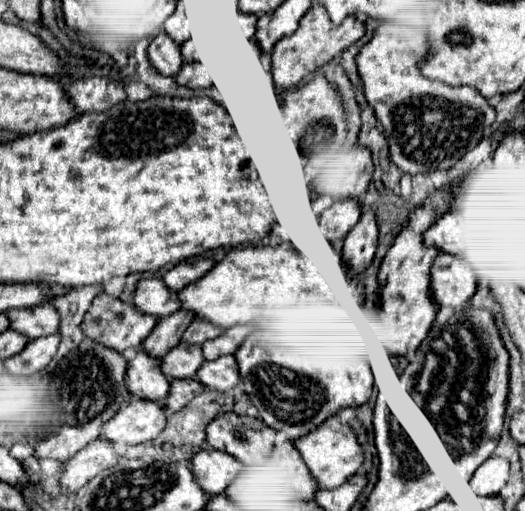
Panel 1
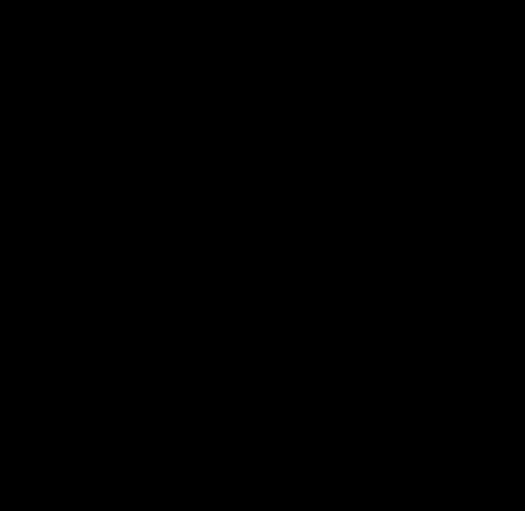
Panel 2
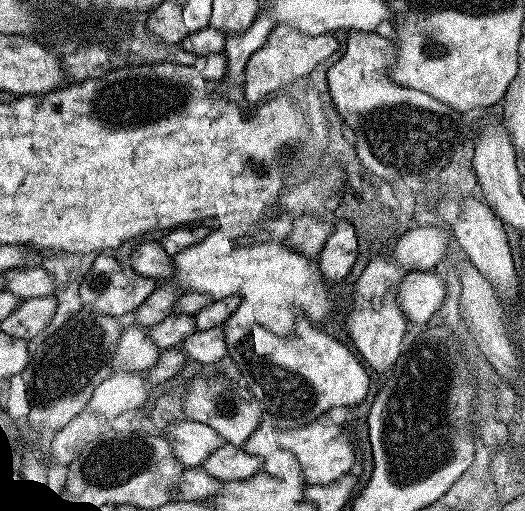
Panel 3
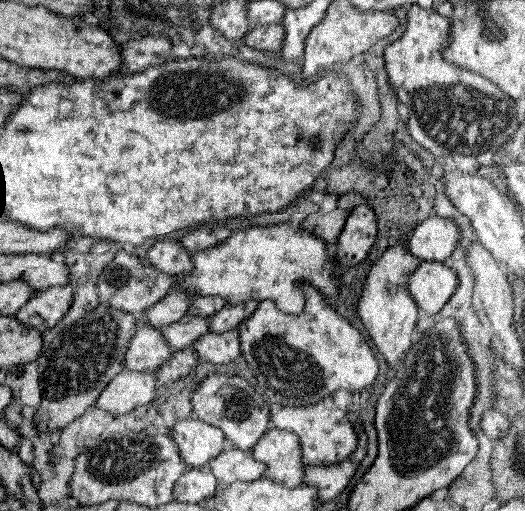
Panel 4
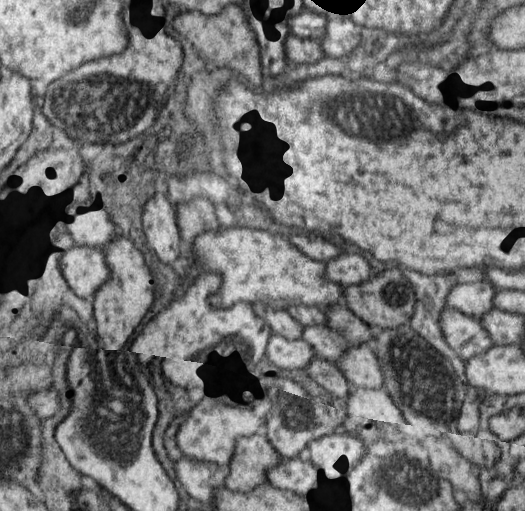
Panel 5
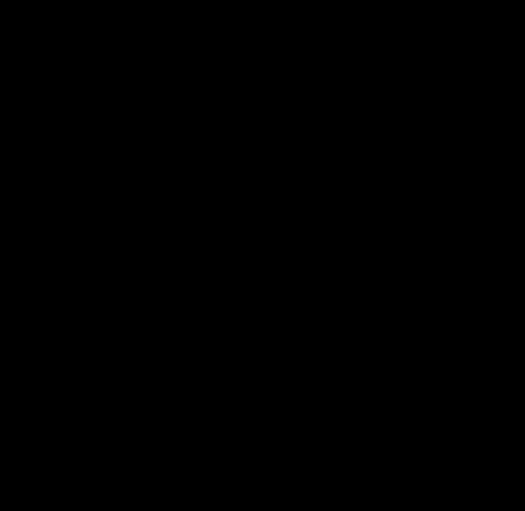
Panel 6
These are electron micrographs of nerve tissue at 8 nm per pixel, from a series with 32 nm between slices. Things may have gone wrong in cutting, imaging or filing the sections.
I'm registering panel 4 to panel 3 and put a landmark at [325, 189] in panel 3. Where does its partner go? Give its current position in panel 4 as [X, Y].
[377, 166]

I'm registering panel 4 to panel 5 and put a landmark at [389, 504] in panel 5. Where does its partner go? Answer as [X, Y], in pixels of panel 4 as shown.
[135, 484]

